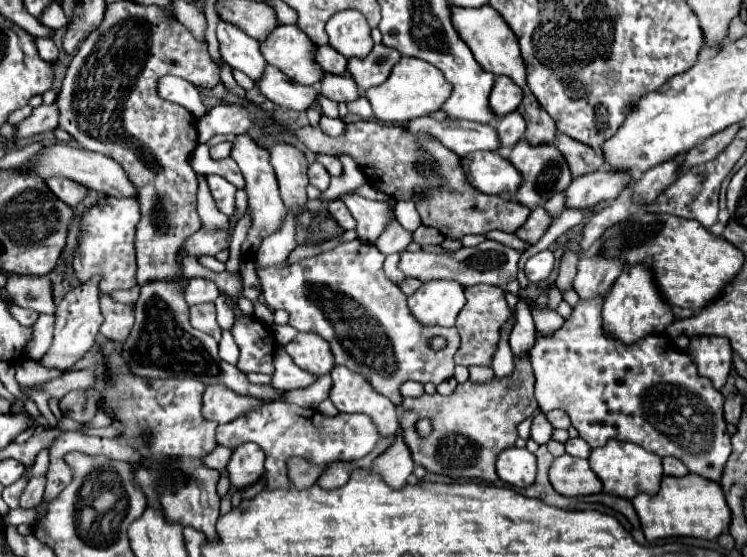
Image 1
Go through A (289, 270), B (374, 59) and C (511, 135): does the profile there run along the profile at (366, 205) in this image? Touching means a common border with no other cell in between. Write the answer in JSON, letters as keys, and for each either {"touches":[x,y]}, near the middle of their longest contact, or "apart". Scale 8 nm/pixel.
{"A":{"touches":[364,242]},"B":"apart","C":"apart"}

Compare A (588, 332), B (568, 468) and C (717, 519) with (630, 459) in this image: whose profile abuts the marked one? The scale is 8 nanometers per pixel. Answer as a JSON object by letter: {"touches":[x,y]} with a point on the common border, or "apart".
{"A":{"touches":[632,443]},"B":{"touches":[595,474]},"C":{"touches":[649,493]}}

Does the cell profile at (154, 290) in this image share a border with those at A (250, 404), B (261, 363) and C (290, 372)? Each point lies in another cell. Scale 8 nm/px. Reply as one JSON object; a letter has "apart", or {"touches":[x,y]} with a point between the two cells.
{"A":{"touches":[239,393]},"B":{"touches":[240,369]},"C":{"touches":[277,388]}}

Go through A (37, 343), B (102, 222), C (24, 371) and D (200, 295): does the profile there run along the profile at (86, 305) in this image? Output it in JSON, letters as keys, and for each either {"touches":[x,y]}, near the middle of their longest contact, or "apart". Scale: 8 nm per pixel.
{"A":{"touches":[52,338]},"B":{"touches":[90,280]},"C":{"touches":[48,369]},"D":"apart"}

